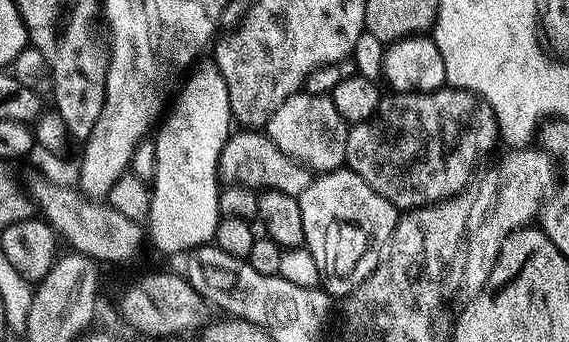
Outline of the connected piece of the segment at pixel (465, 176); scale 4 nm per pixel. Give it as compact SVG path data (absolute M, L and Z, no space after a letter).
M444 86L437 91L399 91L386 94L367 121L350 126L345 161L379 197L391 201L398 209L429 207L462 194L473 179L481 159L499 143L499 124L491 105L475 93L458 87Z

